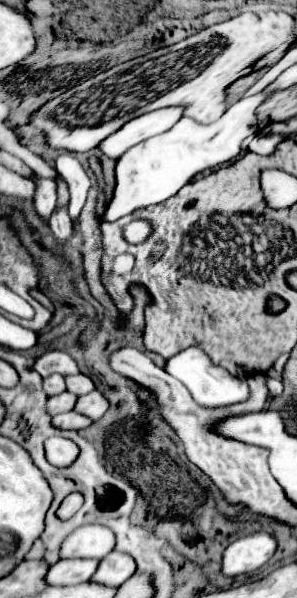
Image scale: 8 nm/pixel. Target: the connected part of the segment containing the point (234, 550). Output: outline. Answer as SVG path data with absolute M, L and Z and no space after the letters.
M267 532L247 534L227 546L223 554L223 574L241 576L267 564L277 550L277 538Z

